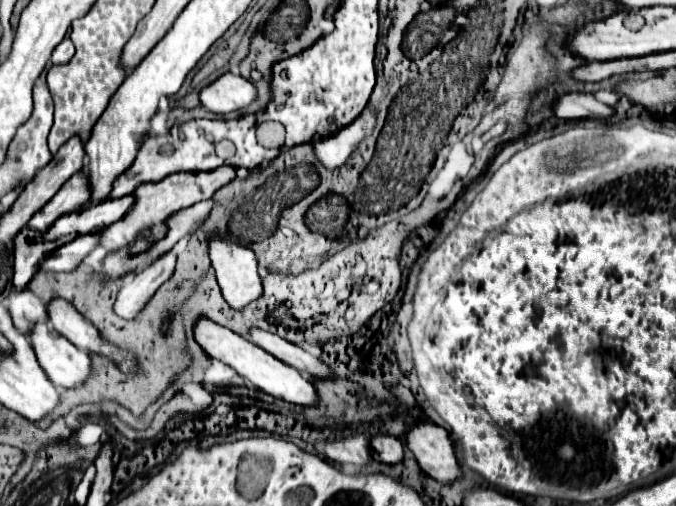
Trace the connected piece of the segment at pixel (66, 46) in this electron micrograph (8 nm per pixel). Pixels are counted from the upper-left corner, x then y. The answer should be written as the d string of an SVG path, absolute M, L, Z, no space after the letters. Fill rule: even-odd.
M65 37L57 47L55 47L55 51L53 51L53 57L51 57L51 61L55 63L55 65L61 65L61 63L67 63L71 57L73 57L73 53L75 53L75 47L73 47L73 41L69 39L69 37Z

